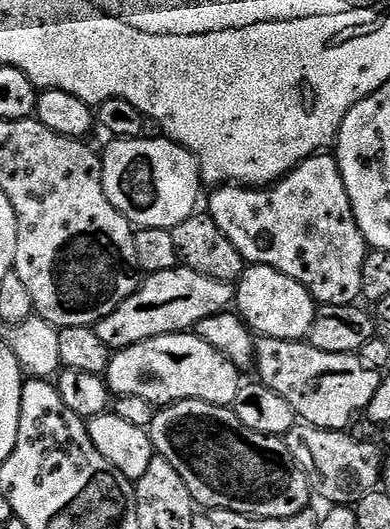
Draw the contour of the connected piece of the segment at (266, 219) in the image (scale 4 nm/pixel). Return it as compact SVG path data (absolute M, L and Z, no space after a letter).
M313 154L278 183L265 187L219 185L212 191L206 210L248 264L272 267L293 277L309 289L316 304L350 307L360 302L361 265L369 248L353 217L334 154Z

